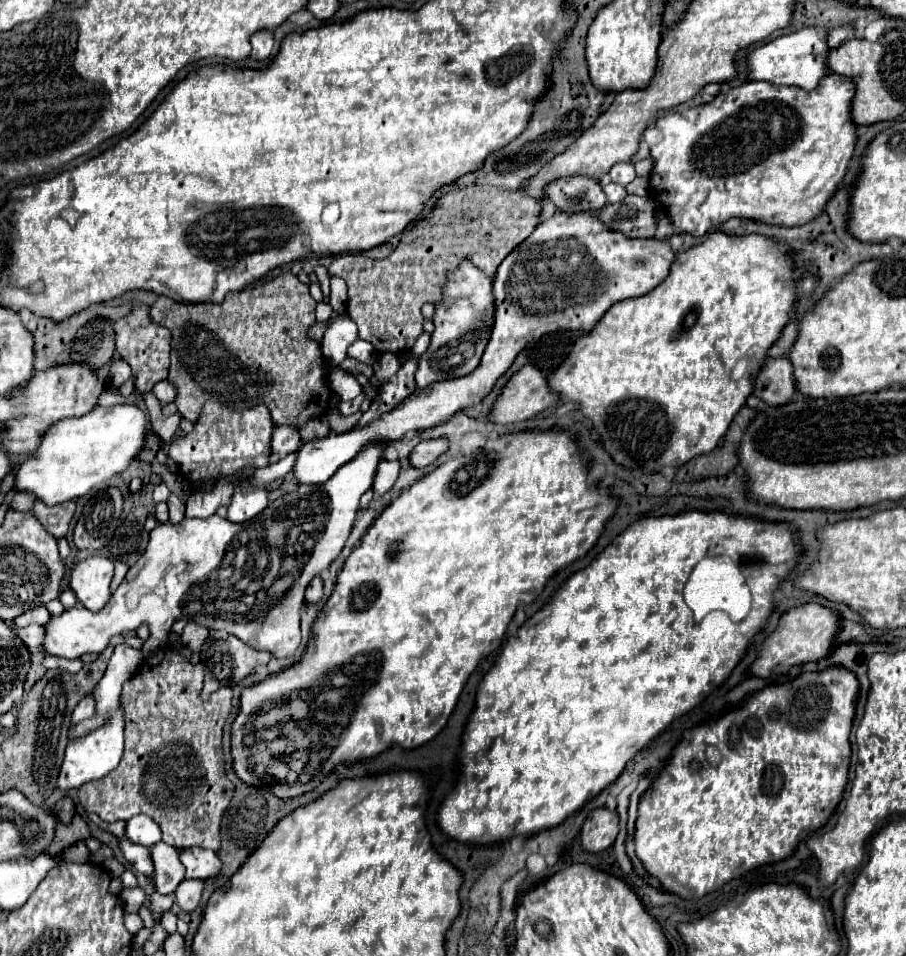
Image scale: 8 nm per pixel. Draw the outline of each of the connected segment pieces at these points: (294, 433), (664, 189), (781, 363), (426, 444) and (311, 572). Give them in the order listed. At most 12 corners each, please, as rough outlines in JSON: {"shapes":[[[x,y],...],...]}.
{"shapes":[[[279,427],[271,441],[271,463],[297,453],[299,431]],[[749,81],[657,119],[679,233],[813,221],[855,153],[853,81]],[[767,357],[753,395],[771,407],[795,395],[793,365]],[[447,437],[421,441],[411,453],[413,467],[435,463],[447,449]],[[389,443],[241,525],[157,525],[105,609],[45,625],[45,651],[101,653],[179,619],[291,657]]]}

